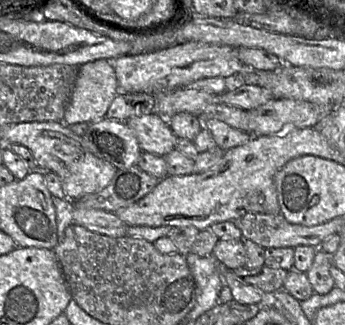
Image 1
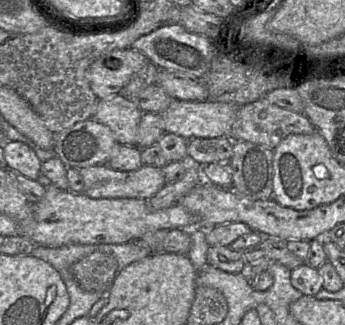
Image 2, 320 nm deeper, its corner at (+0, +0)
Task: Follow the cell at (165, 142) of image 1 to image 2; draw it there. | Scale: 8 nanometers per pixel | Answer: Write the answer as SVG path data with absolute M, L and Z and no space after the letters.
M120 94L98 100L93 116L109 127L121 145L137 146L137 132L142 112L132 101Z

